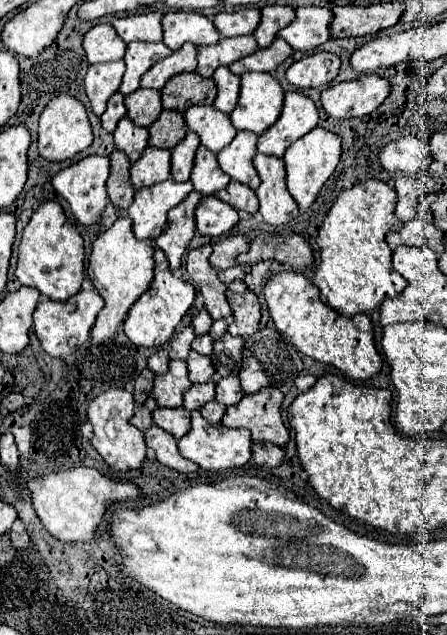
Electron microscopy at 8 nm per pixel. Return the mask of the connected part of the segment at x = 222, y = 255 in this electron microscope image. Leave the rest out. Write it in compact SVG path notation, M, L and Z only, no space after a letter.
M230 235L220 239L218 243L212 245L212 255L208 257L210 265L218 271L226 269L226 267L234 267L236 265L236 257L240 253L248 251L248 241L242 235Z

